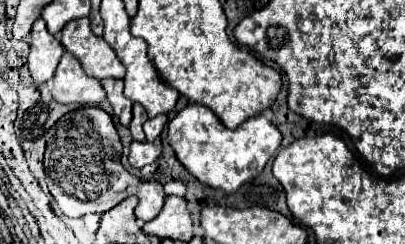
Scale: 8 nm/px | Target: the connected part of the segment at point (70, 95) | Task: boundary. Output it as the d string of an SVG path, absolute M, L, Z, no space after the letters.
M64 53L52 81L52 97L72 109L106 107L106 93L98 79L88 77L72 53Z

